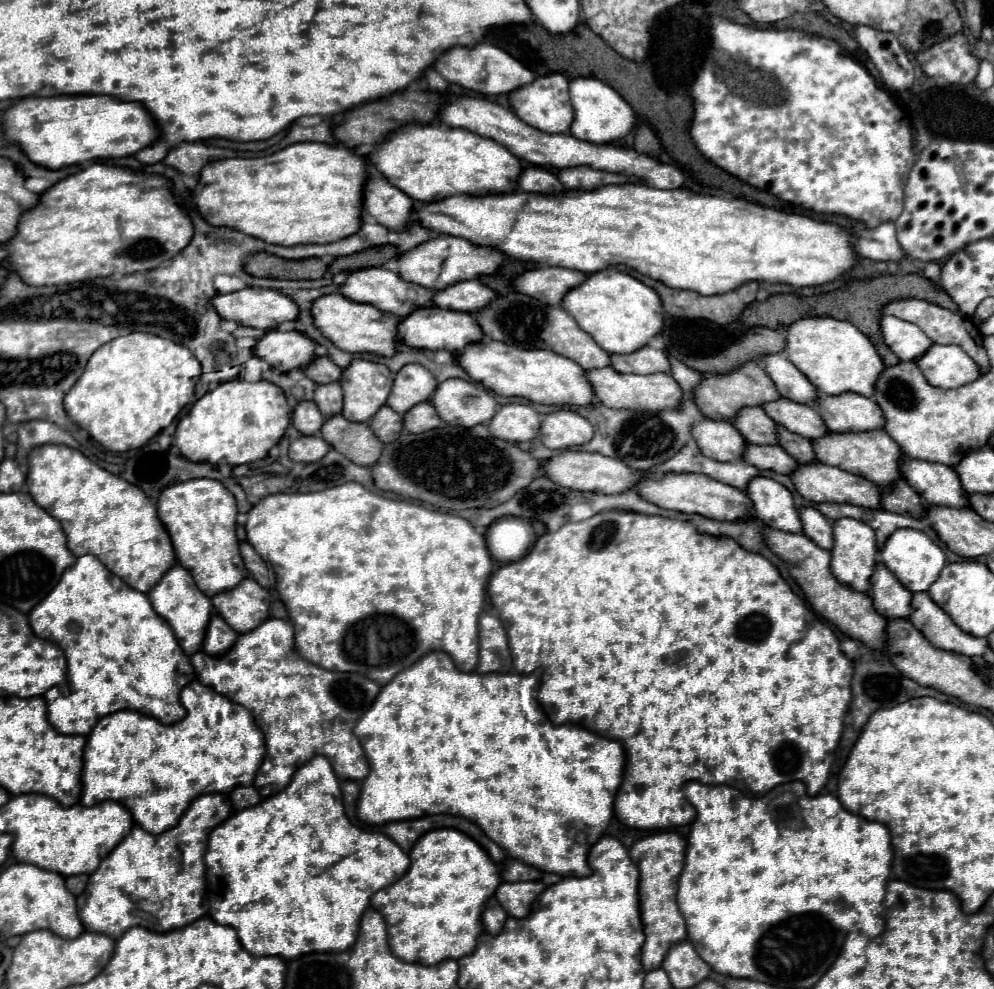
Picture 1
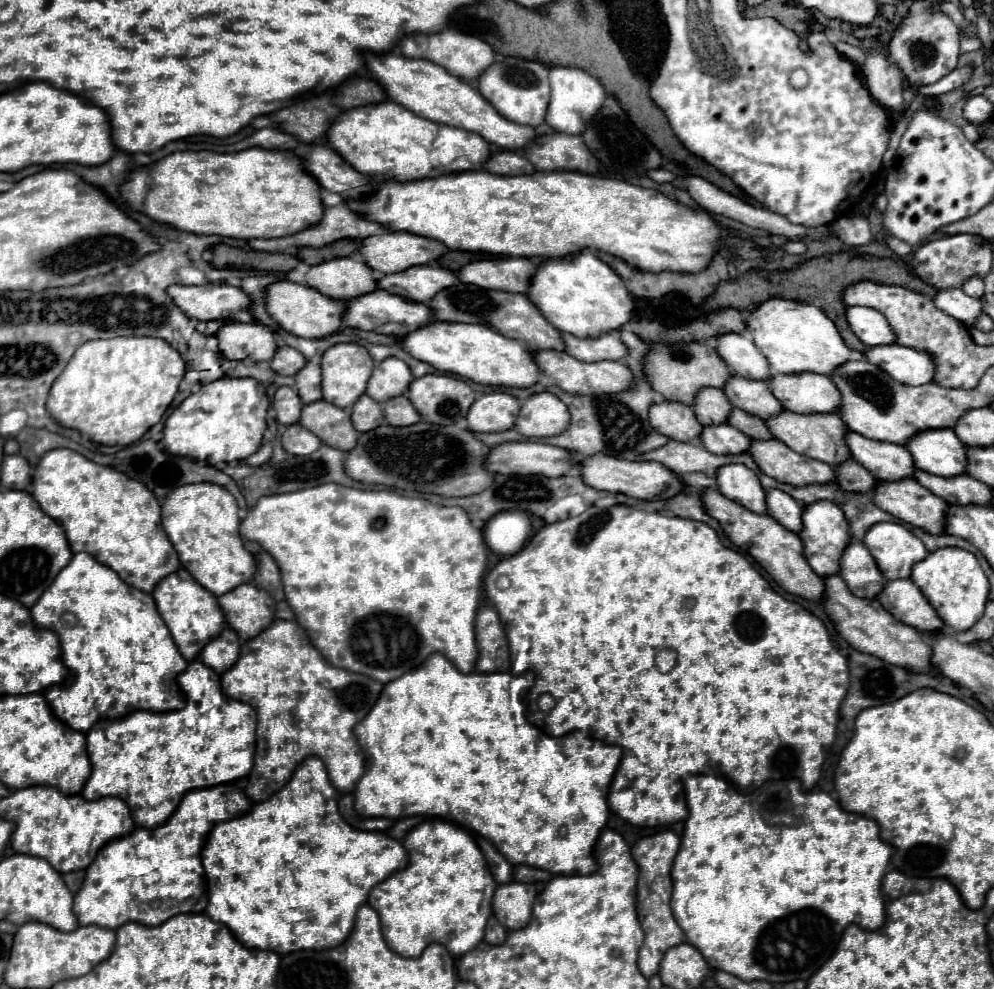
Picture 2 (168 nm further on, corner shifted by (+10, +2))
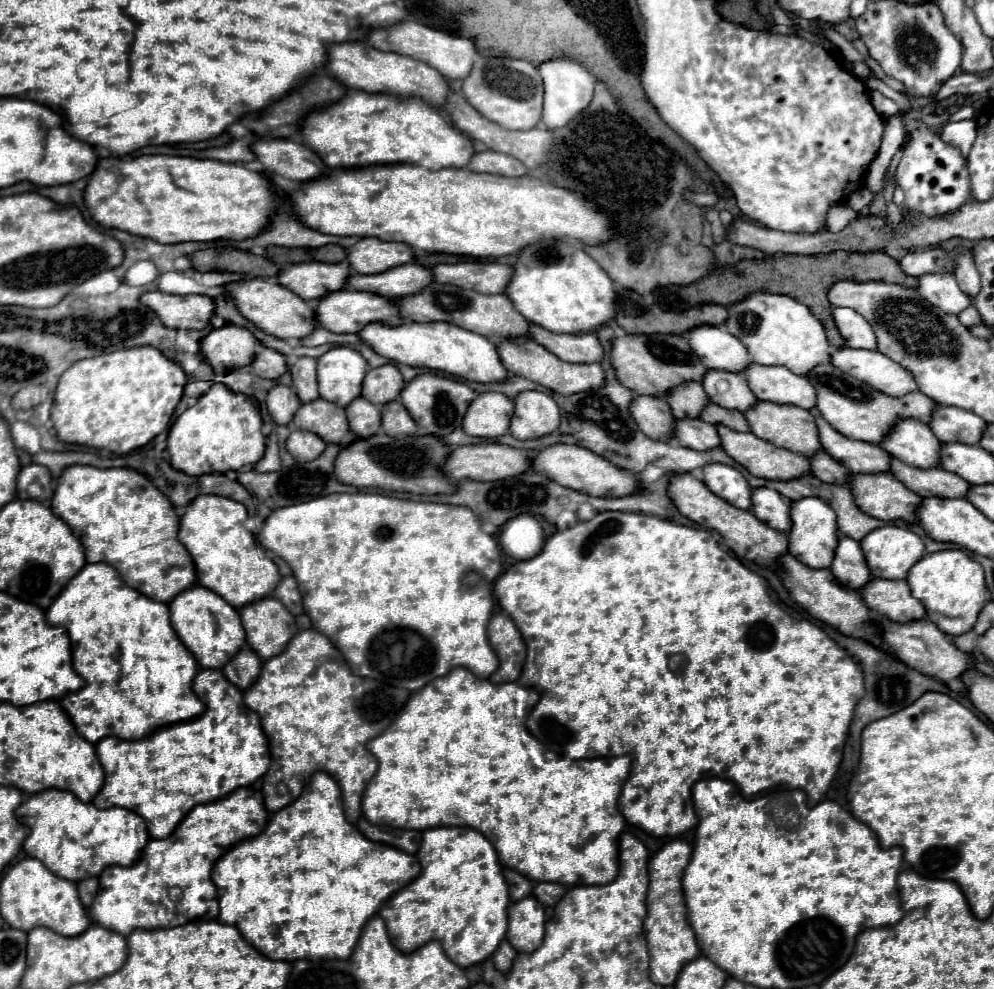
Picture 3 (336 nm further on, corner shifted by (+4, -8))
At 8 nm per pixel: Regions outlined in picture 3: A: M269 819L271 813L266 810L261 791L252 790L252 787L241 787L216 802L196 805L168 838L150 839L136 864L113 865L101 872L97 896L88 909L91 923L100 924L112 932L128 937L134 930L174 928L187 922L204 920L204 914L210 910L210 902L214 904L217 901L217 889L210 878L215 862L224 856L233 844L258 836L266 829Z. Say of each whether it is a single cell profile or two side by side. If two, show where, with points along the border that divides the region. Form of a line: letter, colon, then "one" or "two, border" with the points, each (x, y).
A: one

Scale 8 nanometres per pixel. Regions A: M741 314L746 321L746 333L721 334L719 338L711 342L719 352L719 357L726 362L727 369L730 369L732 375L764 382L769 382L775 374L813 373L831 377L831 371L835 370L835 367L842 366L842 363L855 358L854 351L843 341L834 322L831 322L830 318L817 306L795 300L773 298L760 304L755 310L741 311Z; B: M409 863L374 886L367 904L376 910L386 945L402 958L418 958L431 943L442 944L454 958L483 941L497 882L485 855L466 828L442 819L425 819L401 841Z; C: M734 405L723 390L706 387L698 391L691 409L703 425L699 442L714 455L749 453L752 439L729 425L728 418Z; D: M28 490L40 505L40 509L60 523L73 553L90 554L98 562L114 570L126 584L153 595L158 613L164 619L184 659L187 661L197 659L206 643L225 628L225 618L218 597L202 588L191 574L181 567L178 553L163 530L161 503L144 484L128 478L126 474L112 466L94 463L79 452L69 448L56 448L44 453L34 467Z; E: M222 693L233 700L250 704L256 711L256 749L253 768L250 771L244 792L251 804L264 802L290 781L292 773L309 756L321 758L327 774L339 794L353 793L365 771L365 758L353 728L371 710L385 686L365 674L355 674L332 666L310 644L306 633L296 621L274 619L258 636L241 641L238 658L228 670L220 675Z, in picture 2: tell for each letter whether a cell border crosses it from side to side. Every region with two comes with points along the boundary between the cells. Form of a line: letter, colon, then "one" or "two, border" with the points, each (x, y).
A: two, border (746, 333), (765, 357), (774, 375)
B: one
C: two, border (728, 424), (720, 422), (717, 425), (703, 426)
D: two, border (180, 567), (168, 573), (151, 590), (151, 593)
E: one

